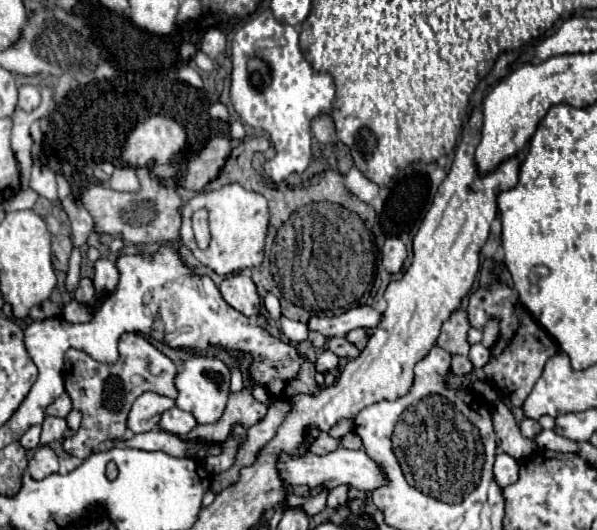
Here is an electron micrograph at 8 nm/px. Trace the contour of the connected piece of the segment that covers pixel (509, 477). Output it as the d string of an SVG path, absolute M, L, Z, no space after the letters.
M498 453L496 461L494 461L494 477L502 489L516 483L518 481L518 463L512 457L508 457L506 453Z

